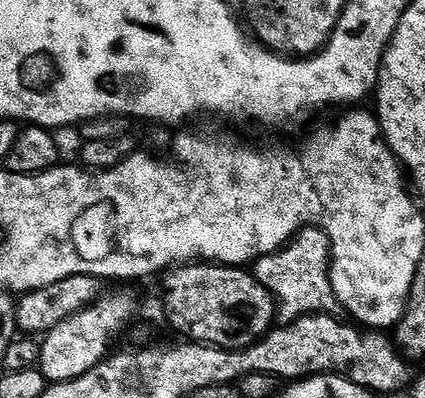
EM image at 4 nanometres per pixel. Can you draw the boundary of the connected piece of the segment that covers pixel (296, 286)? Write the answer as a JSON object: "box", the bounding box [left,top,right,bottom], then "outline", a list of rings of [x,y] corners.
{"box":[251,227,339,317],"outline":[[[302,227],[280,251],[265,255],[262,259],[252,264],[251,273],[271,292],[273,298],[277,300],[280,310],[284,314],[286,311],[289,317],[317,315],[318,313],[321,315],[337,315],[339,304],[329,277],[331,258],[332,245],[329,243],[327,233],[319,227]]]}

